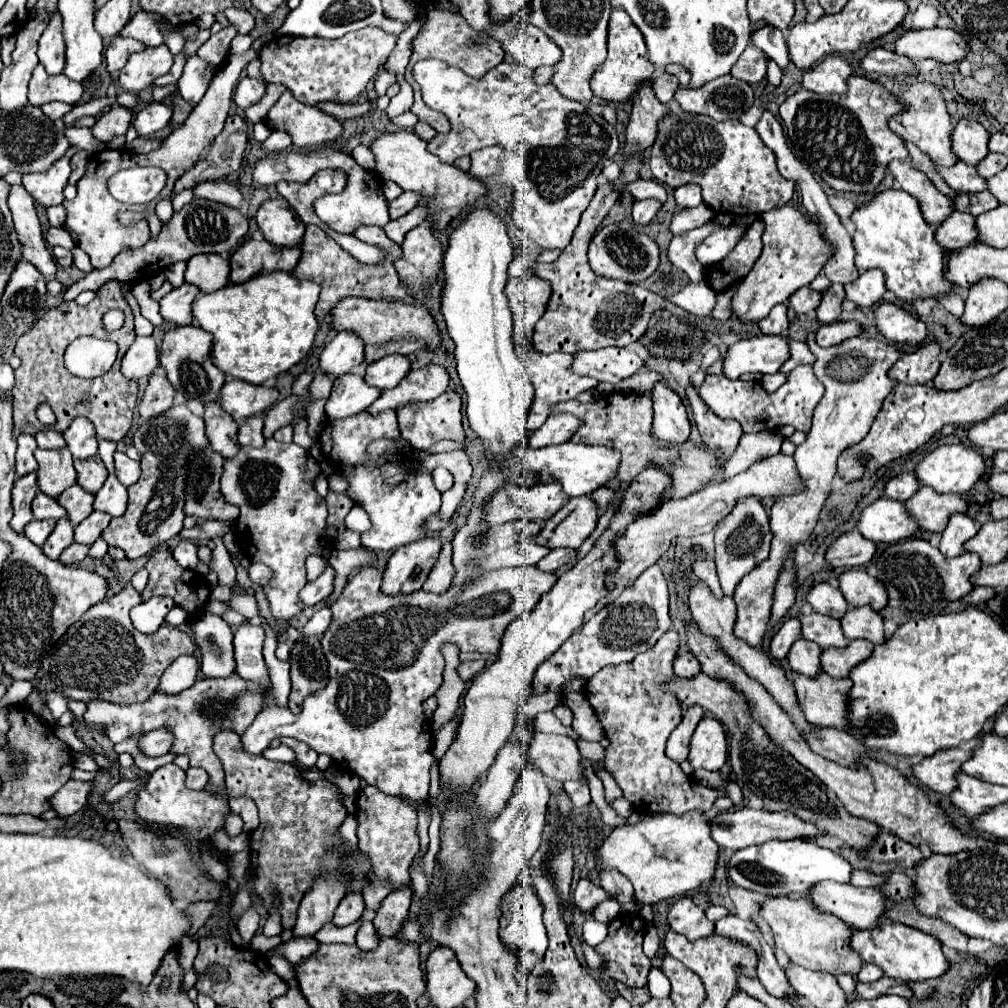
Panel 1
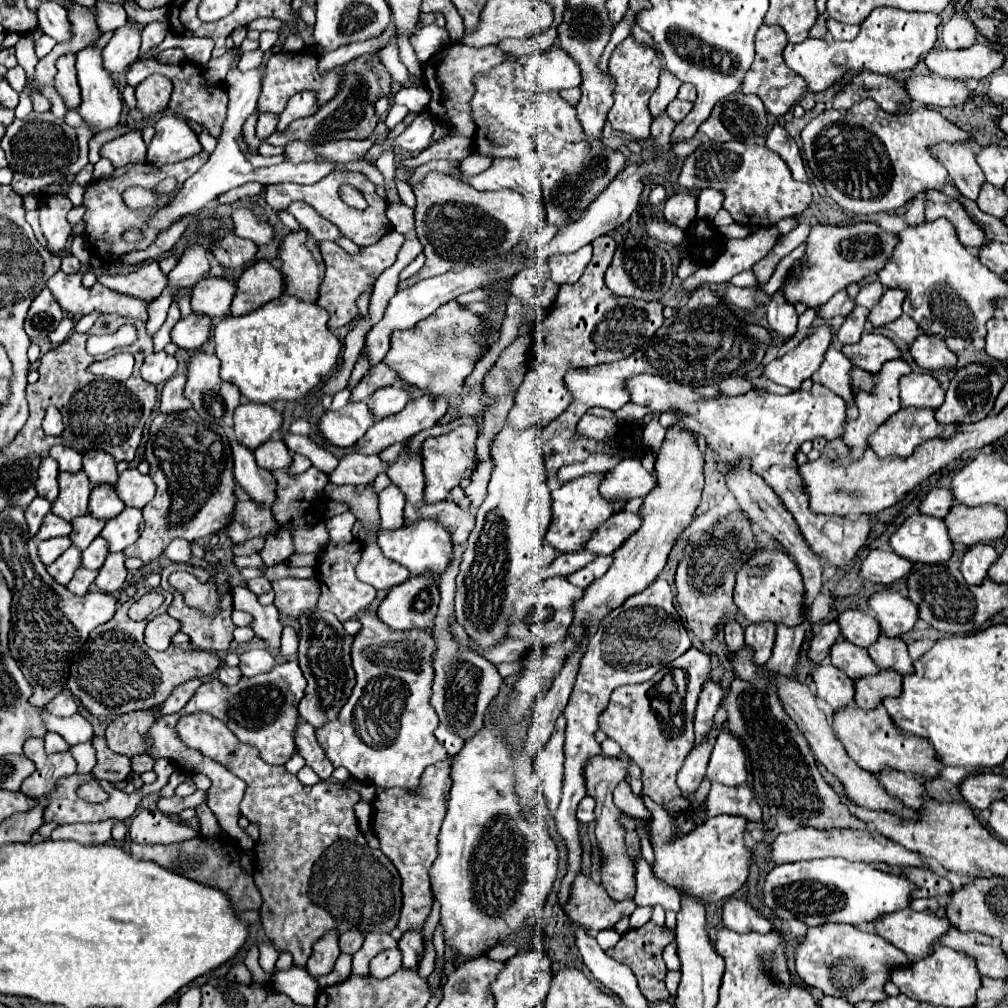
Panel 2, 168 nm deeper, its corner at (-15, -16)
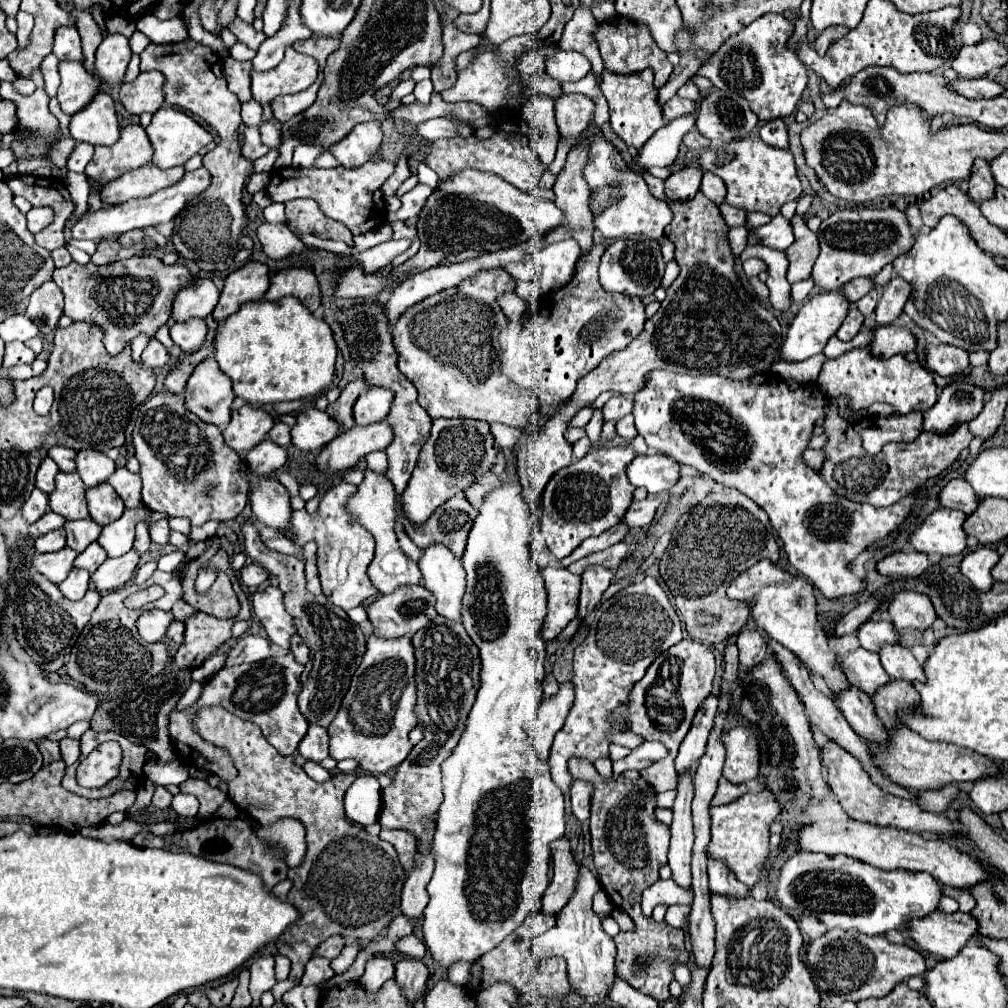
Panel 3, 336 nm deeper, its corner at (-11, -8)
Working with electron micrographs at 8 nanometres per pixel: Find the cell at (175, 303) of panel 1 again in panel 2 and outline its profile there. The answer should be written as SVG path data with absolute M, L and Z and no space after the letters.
M190 314L172 328L172 342L184 350L198 350L210 338L210 324L208 316Z

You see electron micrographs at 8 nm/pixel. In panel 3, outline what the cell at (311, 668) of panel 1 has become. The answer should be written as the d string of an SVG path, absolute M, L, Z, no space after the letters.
M246 522L242 524L240 530L244 534L246 556L252 562L264 566L272 576L278 578L278 588L284 592L286 612L294 618L294 626L298 634L302 636L304 644L310 648L310 662L304 666L304 672L300 678L302 692L298 694L298 708L308 722L328 728L328 724L334 720L340 708L340 702L350 686L350 678L354 670L360 666L364 648L366 648L366 636L362 634L360 626L350 622L350 618L346 616L342 608L336 608L334 604L328 604L324 596L316 596L306 590L302 560L272 552L262 544L257 522Z

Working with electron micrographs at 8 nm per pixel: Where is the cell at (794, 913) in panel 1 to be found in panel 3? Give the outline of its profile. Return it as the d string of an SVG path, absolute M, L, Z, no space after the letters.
M840 928L828 930L820 938L814 938L806 948L806 958L812 968L810 970L820 992L838 994L842 1000L866 1000L870 996L882 998L892 988L910 976L920 976L926 972L924 956L912 950L906 944L888 942L884 936L868 936L862 932L844 932Z

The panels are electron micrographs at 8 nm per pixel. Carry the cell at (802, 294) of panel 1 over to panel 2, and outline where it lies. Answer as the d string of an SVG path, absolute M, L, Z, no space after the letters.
M842 290L832 300L828 300L824 306L818 308L818 316L822 320L830 320L836 316L848 316L854 310L854 306L856 306L856 302L852 298L848 298L846 290Z

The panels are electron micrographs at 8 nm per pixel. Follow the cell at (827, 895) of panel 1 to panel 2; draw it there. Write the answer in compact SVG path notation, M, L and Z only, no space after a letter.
M906 908L882 916L874 928L884 940L906 952L906 956L920 960L928 956L934 944L950 930L950 920L946 916L940 918L930 912L914 912Z

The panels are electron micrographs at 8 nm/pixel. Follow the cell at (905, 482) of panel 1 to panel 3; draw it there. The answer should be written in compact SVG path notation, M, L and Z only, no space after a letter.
M956 478L956 480L950 480L938 494L938 502L940 506L944 508L950 508L950 510L960 510L960 512L974 512L976 510L976 504L978 504L978 498L976 494L972 492L972 486L964 480L964 478Z

